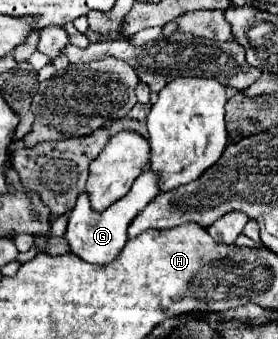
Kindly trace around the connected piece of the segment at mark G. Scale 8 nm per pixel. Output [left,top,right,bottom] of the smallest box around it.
[64,168,160,264]

